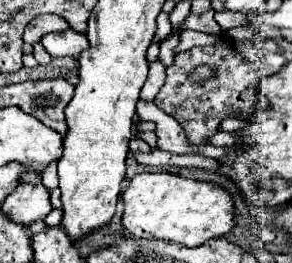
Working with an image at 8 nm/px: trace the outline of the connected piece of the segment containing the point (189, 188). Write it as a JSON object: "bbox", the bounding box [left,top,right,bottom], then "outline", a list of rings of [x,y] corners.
{"bbox":[122,174,236,246],"outline":[[[136,174],[128,182],[122,198],[126,206],[122,222],[134,238],[162,238],[184,246],[200,246],[210,238],[228,234],[236,220],[234,198],[226,188],[204,180],[184,178],[180,174]]]}

